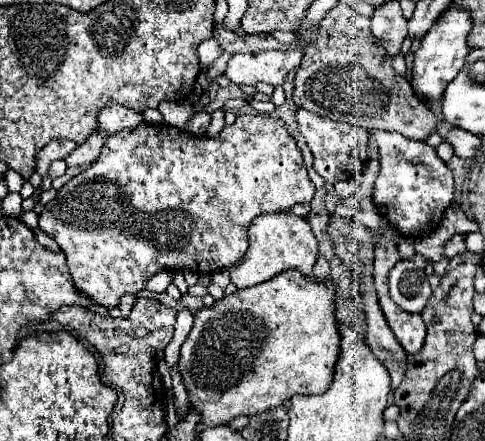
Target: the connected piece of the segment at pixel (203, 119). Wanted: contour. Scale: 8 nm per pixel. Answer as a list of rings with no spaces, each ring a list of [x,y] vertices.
[[[197,112],[187,124],[185,124],[185,130],[193,136],[205,136],[207,128],[209,128],[209,122],[211,122],[211,114],[207,112]]]

